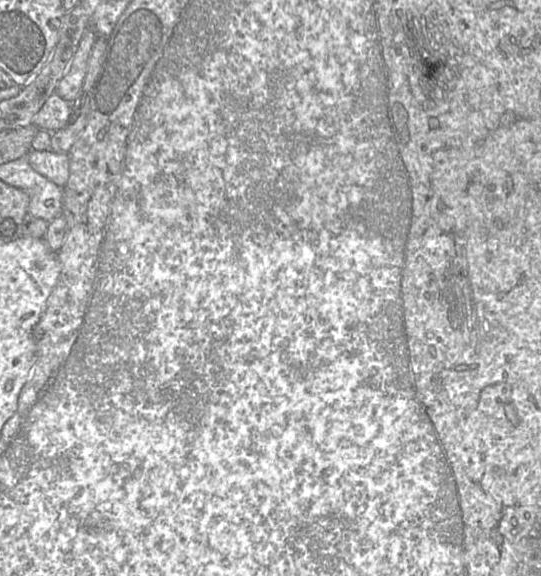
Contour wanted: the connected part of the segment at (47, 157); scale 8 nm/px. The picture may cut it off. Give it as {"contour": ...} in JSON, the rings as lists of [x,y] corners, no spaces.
{"contour":[[[30,150],[27,158],[36,172],[54,182],[57,186],[65,187],[69,178],[68,154],[56,153],[52,150]]]}

